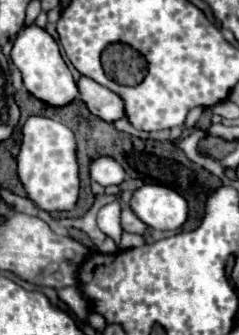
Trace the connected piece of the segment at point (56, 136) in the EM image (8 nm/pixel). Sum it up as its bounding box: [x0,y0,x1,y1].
[16,117,80,213]

